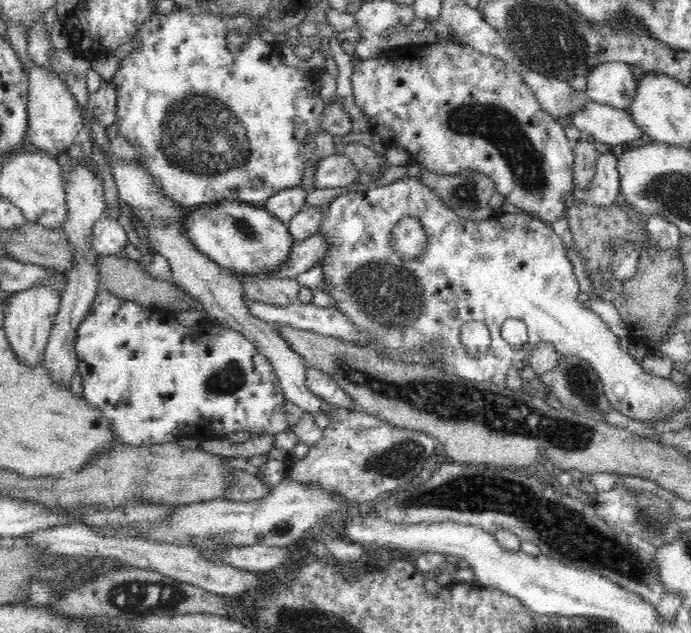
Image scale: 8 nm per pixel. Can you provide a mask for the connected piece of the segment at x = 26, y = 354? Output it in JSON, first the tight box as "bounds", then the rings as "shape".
{"bounds":[3,285,63,365],"shape":[[[36,285],[4,298],[3,329],[18,361],[24,365],[42,365],[44,351],[59,311],[63,292],[52,285]]]}

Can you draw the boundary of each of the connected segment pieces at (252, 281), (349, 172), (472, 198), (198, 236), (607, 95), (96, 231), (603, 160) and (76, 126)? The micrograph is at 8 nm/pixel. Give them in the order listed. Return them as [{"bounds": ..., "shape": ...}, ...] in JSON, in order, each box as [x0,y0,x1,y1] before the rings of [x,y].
[{"bounds":[245,278,300,306],"shape":[[[246,278],[245,296],[259,303],[286,306],[298,301],[300,284],[294,278]]]},{"bounds":[315,154,361,188],"shape":[[[332,154],[319,163],[315,175],[317,188],[347,187],[358,183],[361,172],[345,155]]]},{"bounds":[419,168,498,210],"shape":[[[422,168],[419,180],[442,198],[451,210],[456,207],[470,210],[485,208],[495,191],[498,191],[488,176],[472,170],[462,170],[454,175],[440,175]]]},{"bounds":[186,200,294,275],"shape":[[[224,200],[220,204],[203,205],[192,212],[186,212],[188,235],[200,253],[210,257],[219,266],[229,269],[236,275],[268,275],[278,270],[282,262],[288,260],[290,250],[294,246],[292,233],[288,225],[278,221],[266,208],[262,206],[240,203],[239,201]]]},{"bounds":[584,62,638,109],"shape":[[[603,62],[586,76],[587,90],[584,93],[596,102],[626,109],[636,98],[638,79],[632,67],[623,62]]]},{"bounds":[92,214,128,255],"shape":[[[106,214],[94,224],[92,230],[92,247],[100,255],[116,255],[121,252],[128,243],[128,234],[118,222],[118,219],[110,219]]]},{"bounds":[575,151,620,206],"shape":[[[618,151],[600,154],[595,178],[586,188],[575,188],[575,201],[593,206],[612,206],[620,192],[620,174],[617,172]]]},{"bounds":[7,23,83,157],"shape":[[[7,23],[7,37],[28,73],[28,132],[27,139],[42,153],[58,157],[75,142],[78,132],[83,128],[83,110],[68,89],[65,81],[52,70],[36,66],[27,53],[24,23]]]}]

